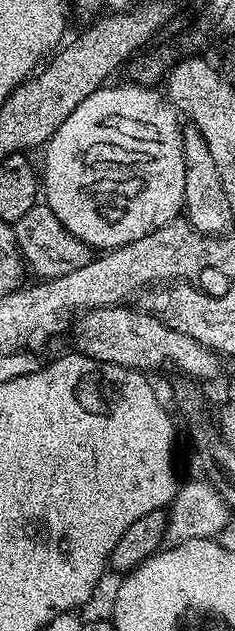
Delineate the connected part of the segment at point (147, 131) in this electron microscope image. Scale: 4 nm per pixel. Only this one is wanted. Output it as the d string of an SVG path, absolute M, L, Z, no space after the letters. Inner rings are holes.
M105 85L99 87L94 93L90 93L90 97L86 97L86 101L82 101L82 105L78 105L78 109L74 109L74 113L70 113L70 117L66 117L66 121L62 121L62 125L58 125L58 129L49 137L42 151L44 154L44 167L42 163L43 202L48 204L49 209L58 217L58 221L62 221L62 225L66 225L66 229L70 233L74 233L74 237L78 237L93 249L111 249L138 241L138 237L146 237L150 233L154 233L154 229L172 222L184 211L186 157L182 151L182 137L184 136L182 123L179 123L181 120L178 118L177 112L161 92L161 96L159 95L159 90L139 85L112 86Z

